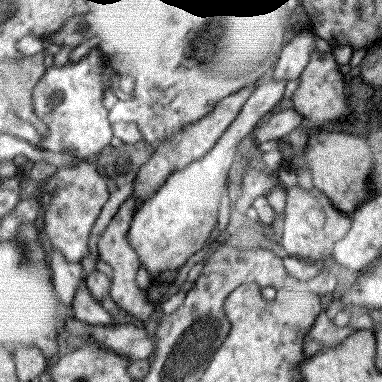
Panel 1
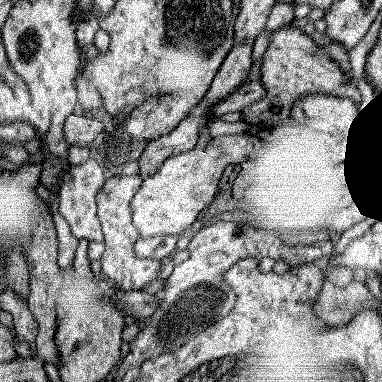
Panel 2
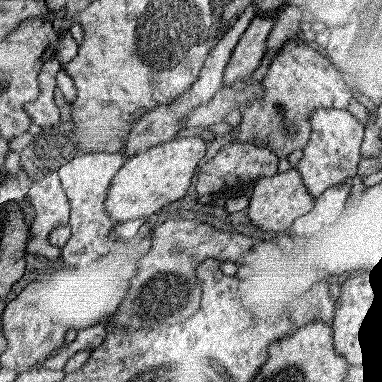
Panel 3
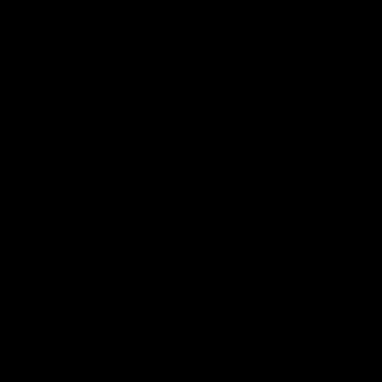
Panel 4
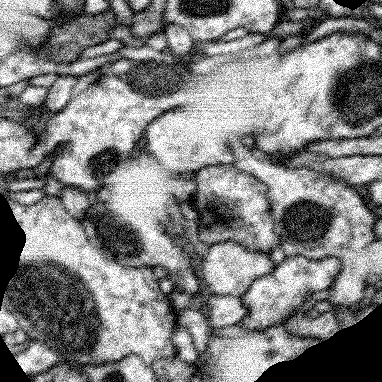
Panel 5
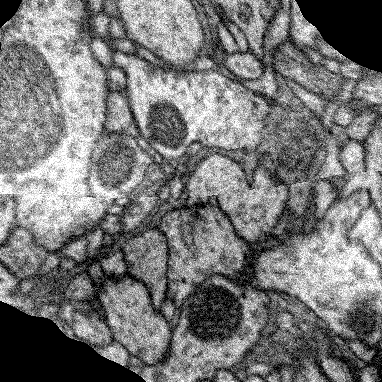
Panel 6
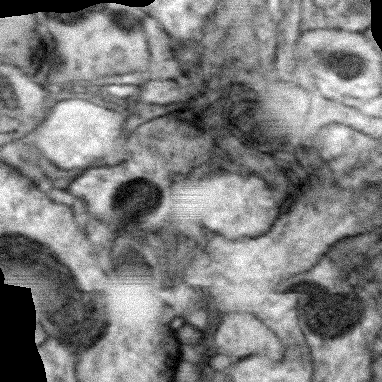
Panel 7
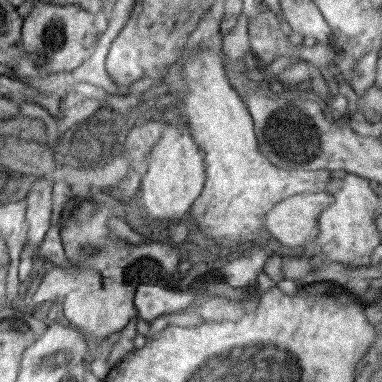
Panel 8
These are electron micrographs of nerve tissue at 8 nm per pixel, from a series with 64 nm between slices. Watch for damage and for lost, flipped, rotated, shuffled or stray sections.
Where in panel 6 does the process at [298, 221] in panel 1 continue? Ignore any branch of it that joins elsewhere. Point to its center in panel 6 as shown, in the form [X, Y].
[146, 253]

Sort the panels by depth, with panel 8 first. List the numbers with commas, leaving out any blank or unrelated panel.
8, 7, 6, 5, 3, 2, 1

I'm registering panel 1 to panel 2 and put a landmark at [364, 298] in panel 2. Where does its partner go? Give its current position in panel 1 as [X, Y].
[362, 337]

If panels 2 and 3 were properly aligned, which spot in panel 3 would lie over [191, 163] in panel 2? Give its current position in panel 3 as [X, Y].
[166, 154]

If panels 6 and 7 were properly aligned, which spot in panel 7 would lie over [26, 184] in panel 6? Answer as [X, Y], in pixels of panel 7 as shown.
[116, 341]

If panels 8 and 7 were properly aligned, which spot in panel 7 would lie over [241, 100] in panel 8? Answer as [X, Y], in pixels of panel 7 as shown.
[322, 256]

